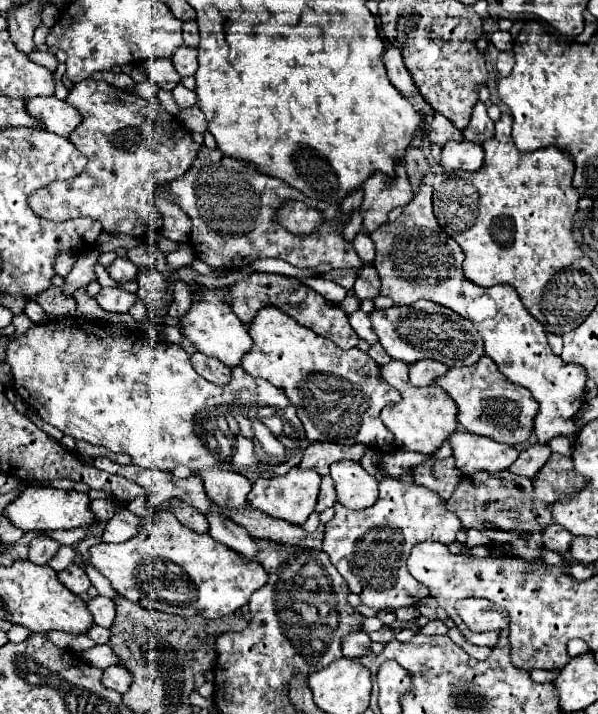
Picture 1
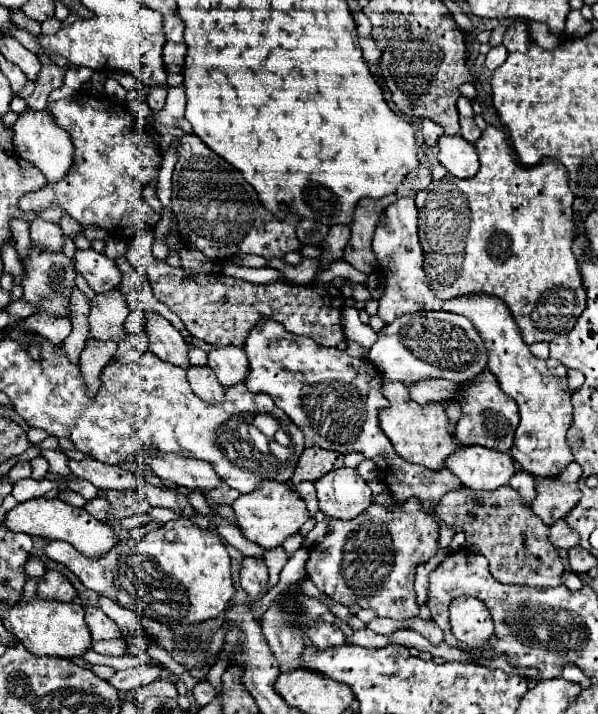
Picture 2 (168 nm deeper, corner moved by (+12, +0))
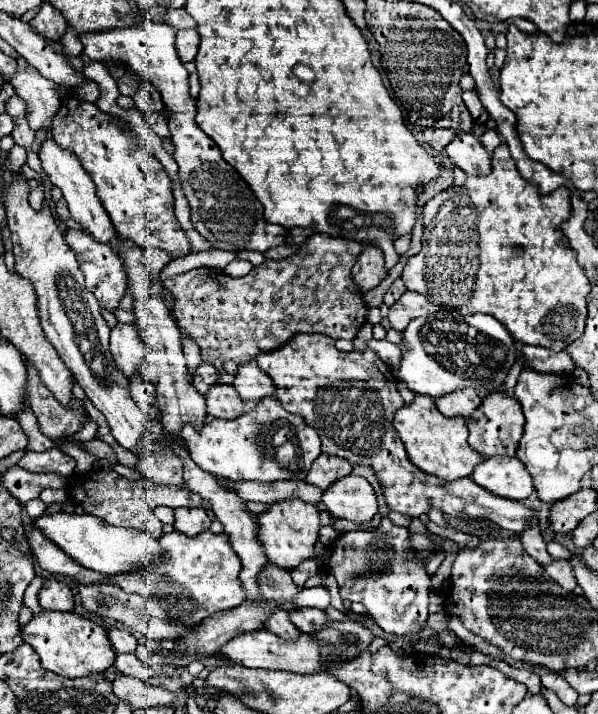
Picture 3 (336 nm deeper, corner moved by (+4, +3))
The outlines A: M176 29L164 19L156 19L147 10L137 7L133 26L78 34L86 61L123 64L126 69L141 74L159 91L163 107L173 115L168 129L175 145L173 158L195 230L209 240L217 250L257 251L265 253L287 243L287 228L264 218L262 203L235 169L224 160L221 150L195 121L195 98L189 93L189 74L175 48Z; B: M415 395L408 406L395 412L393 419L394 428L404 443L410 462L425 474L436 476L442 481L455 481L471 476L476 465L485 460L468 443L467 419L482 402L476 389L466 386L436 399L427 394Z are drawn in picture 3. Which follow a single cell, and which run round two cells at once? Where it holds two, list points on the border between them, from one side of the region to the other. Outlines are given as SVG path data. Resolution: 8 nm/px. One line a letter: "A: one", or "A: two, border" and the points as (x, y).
A: one
B: two, border (434, 399), (436, 408), (448, 417), (462, 416), (466, 419)

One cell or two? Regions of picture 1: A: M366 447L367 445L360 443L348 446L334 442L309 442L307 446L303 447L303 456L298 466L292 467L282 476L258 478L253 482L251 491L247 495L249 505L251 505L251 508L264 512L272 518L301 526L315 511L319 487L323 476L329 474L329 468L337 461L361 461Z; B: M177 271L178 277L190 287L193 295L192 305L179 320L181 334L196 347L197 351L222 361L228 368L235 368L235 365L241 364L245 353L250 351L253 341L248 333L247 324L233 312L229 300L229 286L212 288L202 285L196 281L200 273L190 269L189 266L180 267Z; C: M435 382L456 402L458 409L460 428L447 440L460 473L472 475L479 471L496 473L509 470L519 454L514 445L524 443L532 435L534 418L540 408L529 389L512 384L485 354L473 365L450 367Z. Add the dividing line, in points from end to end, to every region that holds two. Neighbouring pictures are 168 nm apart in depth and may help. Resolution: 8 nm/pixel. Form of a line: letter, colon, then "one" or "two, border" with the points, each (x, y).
A: two, border (296, 466), (302, 469), (311, 468), (322, 476)
B: one
C: two, border (459, 428), (488, 436), (493, 440), (513, 446)

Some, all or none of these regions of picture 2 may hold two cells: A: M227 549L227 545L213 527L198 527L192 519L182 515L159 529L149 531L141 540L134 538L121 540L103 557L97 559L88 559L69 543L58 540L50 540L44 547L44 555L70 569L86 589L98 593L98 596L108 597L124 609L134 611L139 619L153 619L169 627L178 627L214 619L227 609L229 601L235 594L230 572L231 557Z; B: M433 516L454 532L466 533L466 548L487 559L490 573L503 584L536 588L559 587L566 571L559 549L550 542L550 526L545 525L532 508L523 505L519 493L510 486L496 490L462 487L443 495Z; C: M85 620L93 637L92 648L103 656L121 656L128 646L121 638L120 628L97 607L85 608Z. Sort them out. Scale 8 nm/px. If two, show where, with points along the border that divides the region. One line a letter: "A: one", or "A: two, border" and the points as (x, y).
A: one
B: one
C: two, border (120, 637), (106, 639), (93, 640)

